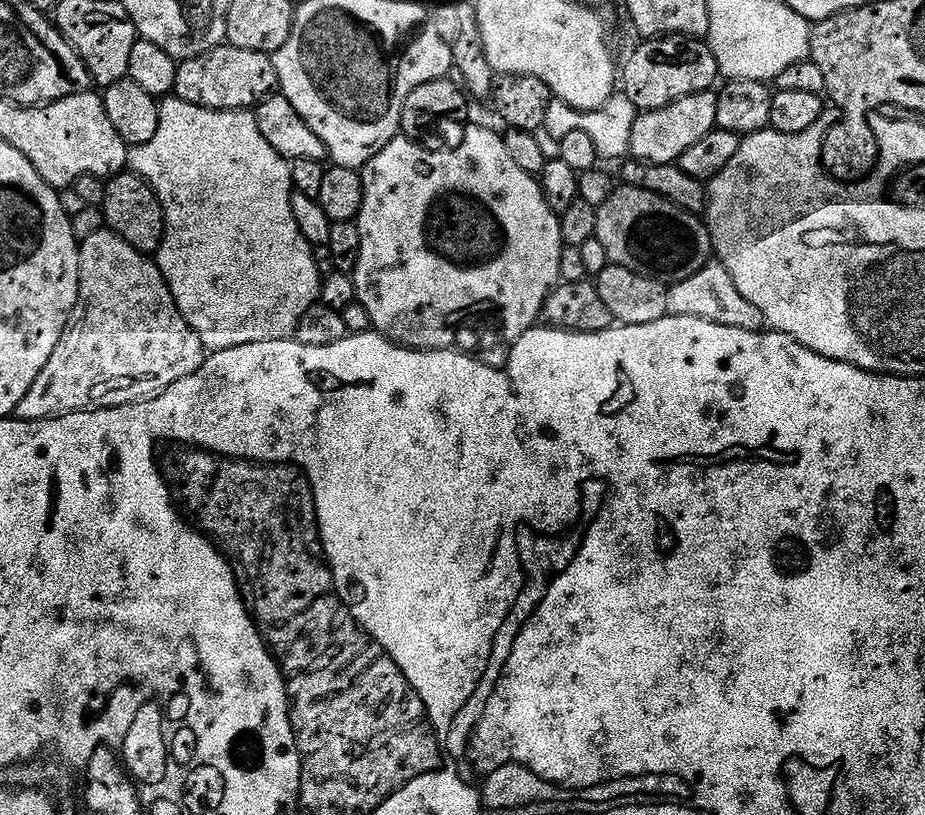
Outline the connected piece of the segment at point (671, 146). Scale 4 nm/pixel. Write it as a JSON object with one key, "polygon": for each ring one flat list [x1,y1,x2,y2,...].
{"polygon":[[709,90,682,98,670,106,653,112,640,112,630,134,630,156,643,164,676,164,694,142,702,142,706,134,717,131,717,93]]}

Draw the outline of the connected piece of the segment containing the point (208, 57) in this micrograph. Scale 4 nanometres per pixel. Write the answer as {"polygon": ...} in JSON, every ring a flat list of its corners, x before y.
{"polygon":[[225,43,206,54,185,60,177,67,174,96,194,106,238,112,255,109,260,101,267,100,277,88,276,66,269,53,242,50]]}

